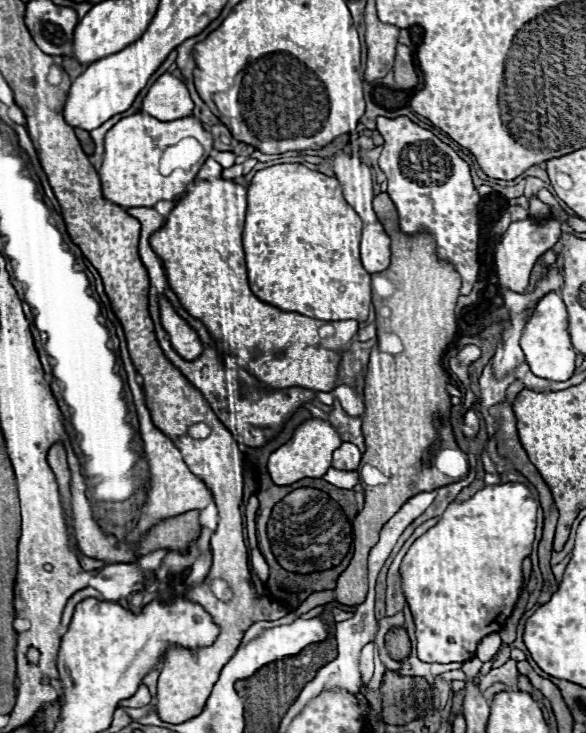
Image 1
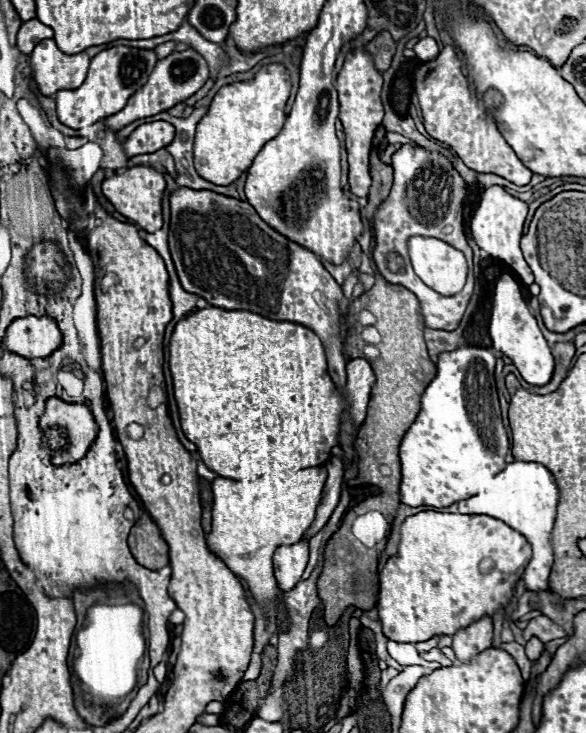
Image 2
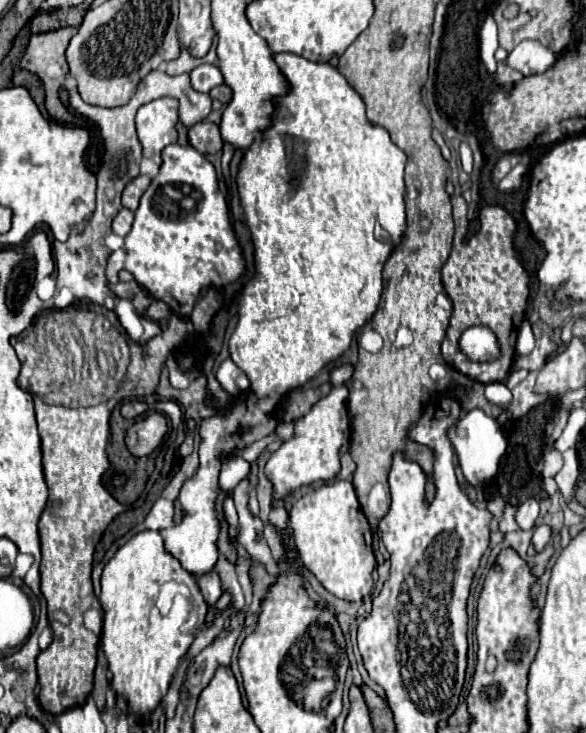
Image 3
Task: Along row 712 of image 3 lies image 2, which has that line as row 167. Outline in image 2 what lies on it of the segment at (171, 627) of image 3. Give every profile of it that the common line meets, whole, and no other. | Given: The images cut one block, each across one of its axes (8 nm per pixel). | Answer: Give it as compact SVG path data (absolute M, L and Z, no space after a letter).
M134 166L124 174L116 174L102 182L102 194L108 202L128 220L136 222L146 232L156 232L162 228L162 194L166 188L166 180L160 172L150 166Z

